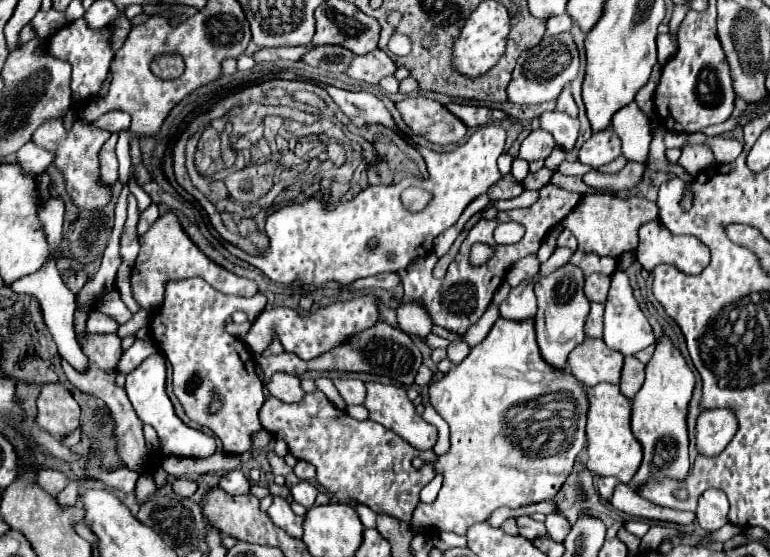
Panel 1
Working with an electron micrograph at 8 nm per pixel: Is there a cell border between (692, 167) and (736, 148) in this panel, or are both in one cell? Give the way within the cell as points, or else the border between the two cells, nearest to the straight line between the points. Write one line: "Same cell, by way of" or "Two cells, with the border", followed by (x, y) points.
Two cells, with the border (685, 147), (689, 147), (693, 144), (708, 146), (712, 150), (712, 153), (716, 158), (717, 164)

